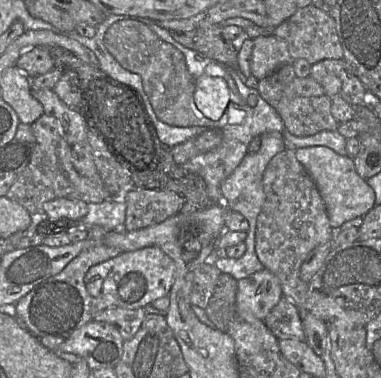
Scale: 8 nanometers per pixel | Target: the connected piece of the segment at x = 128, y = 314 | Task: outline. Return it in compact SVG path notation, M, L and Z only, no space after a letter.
M122 307L108 308L98 312L93 321L106 322L114 325L126 341L131 339L140 329L146 312L144 308L125 309Z

